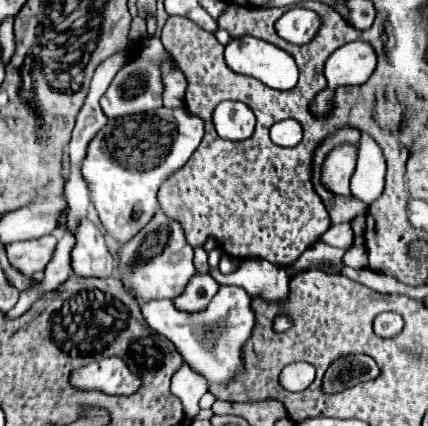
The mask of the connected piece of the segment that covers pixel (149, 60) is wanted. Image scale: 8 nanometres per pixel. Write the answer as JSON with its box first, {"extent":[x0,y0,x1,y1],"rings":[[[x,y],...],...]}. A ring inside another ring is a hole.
{"extent":[101,37,169,119],"rings":[[[161,37],[147,39],[143,43],[141,51],[131,59],[131,63],[119,69],[119,73],[111,81],[109,89],[101,97],[103,113],[109,119],[117,119],[117,117],[125,117],[125,115],[133,115],[133,113],[145,113],[145,111],[155,111],[155,109],[163,107],[163,101],[161,101],[163,87],[161,87],[161,71],[159,71],[157,59],[165,59],[165,57],[169,57],[169,53],[165,51],[165,47],[161,43]]]}

